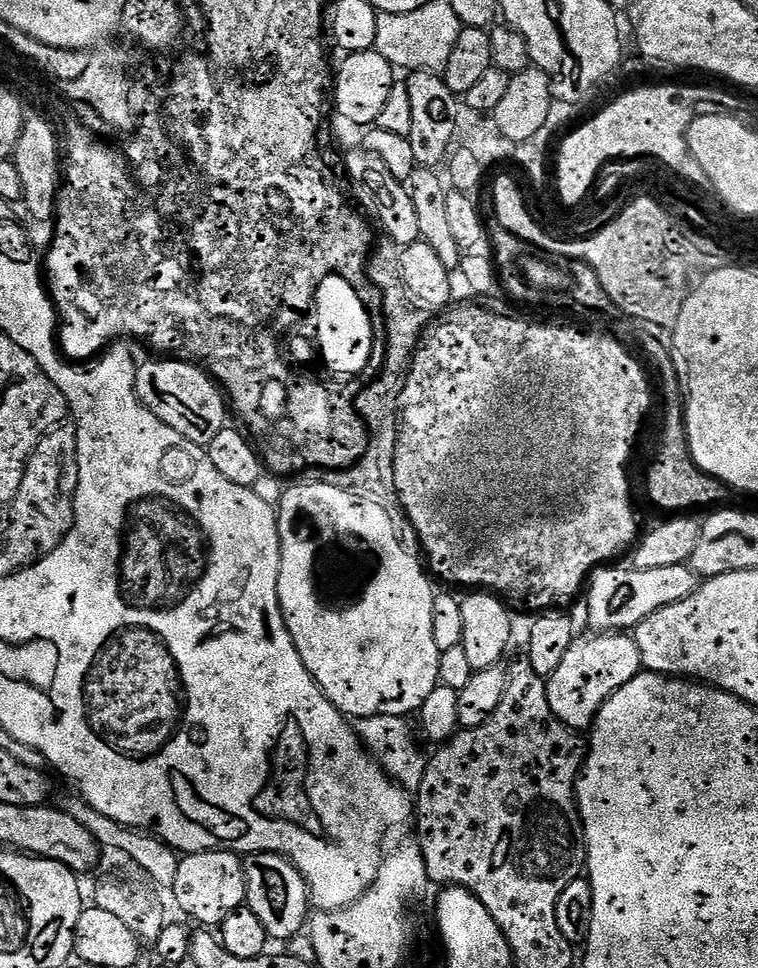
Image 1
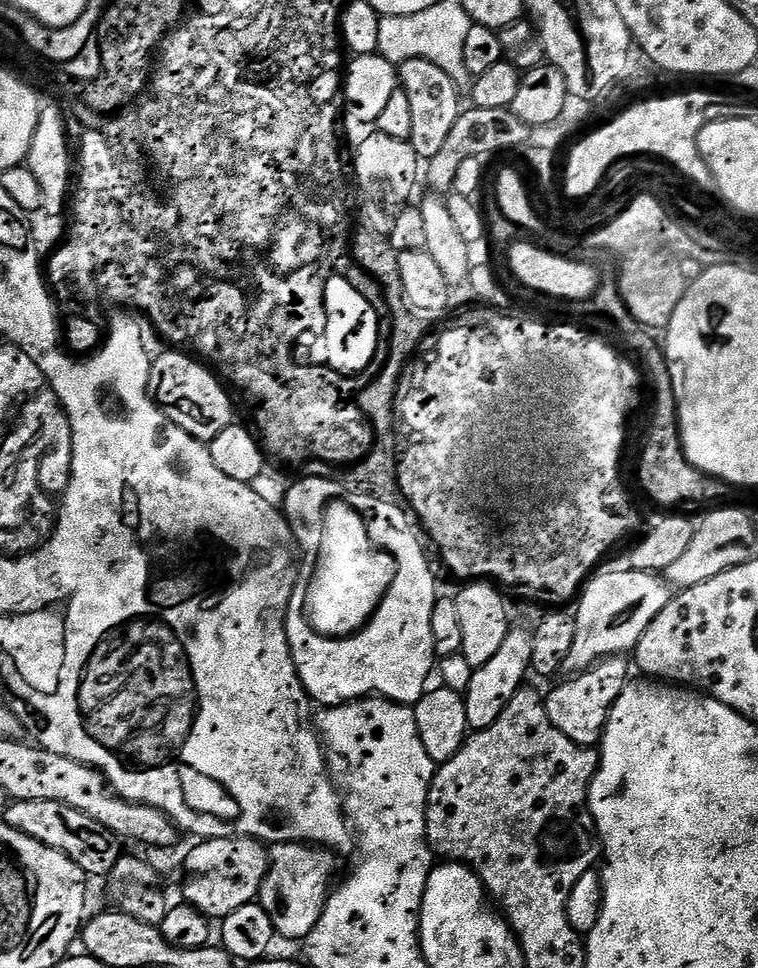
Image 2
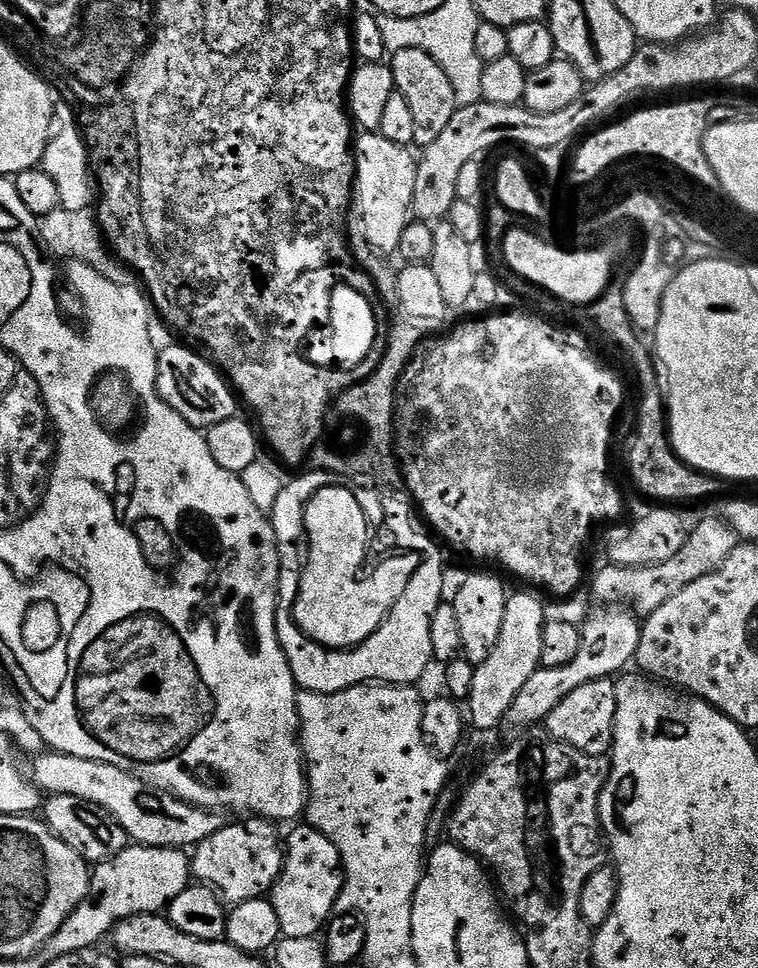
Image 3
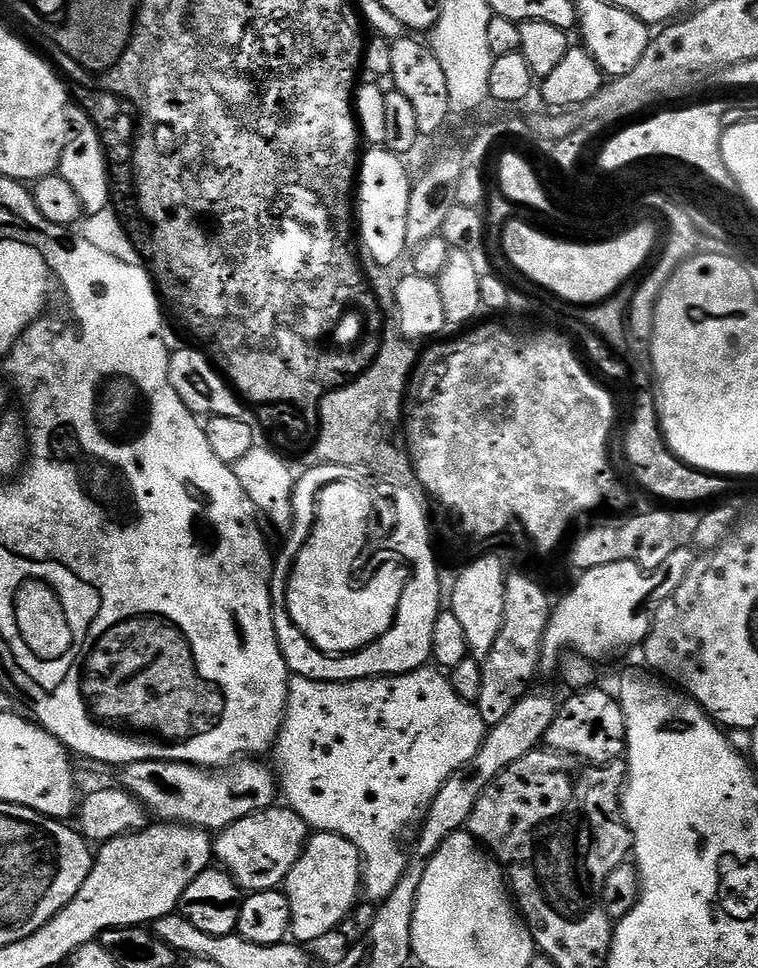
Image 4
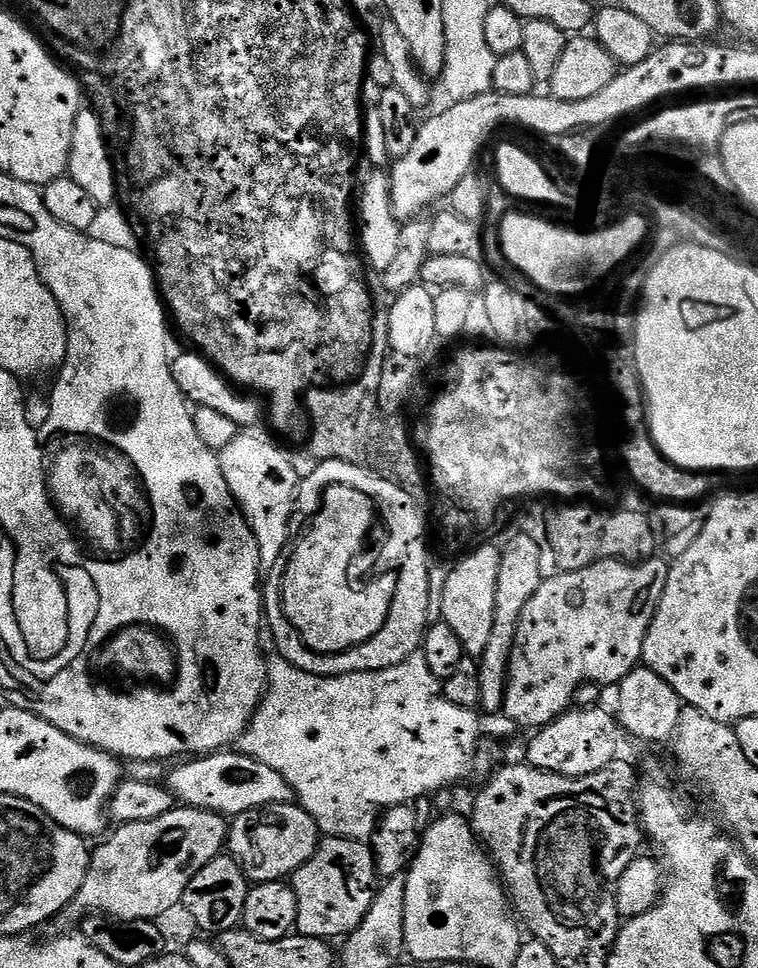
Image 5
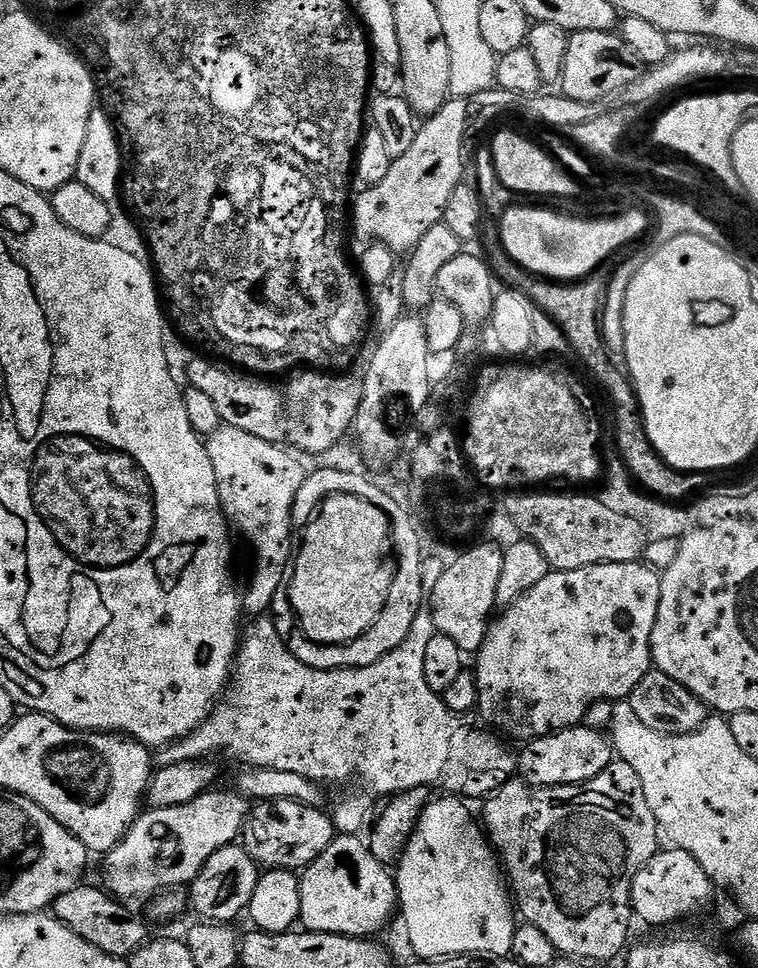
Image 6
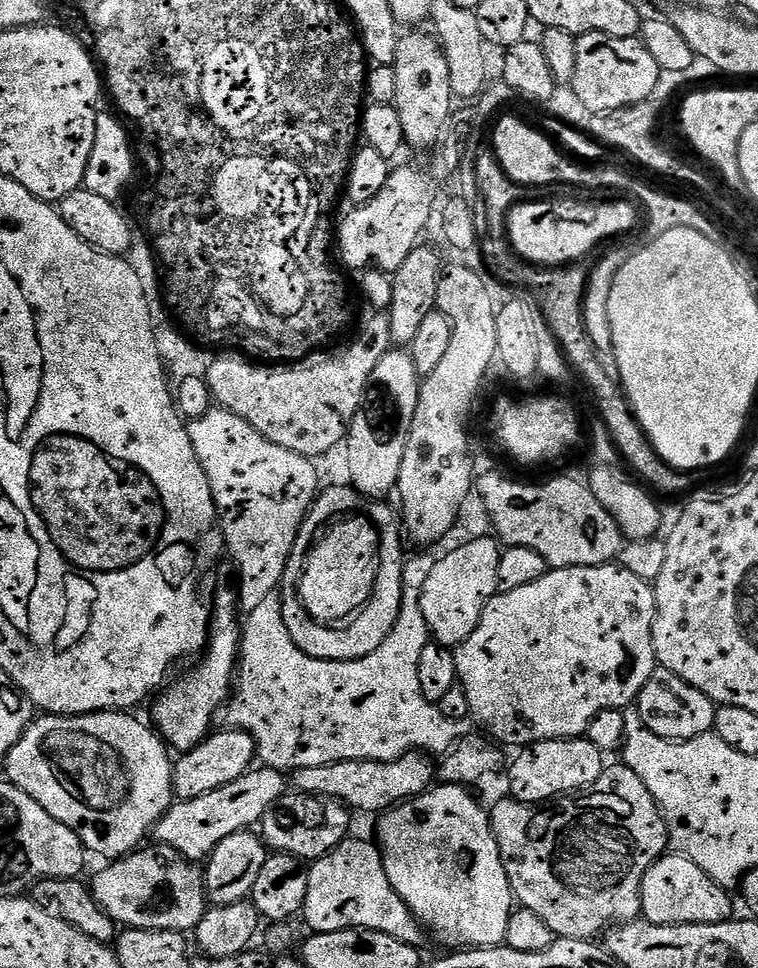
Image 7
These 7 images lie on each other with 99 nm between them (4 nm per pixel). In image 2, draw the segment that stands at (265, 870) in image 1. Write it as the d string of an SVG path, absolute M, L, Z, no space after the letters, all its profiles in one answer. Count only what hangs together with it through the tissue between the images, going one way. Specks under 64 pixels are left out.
M303 842L271 845L268 873L264 879L264 885L260 888L258 903L266 910L266 914L270 914L270 922L274 926L277 937L285 936L288 940L300 942L308 937L310 930L314 930L314 926L318 926L318 918L322 918L322 910L326 906L330 889L333 887L332 859L334 856L331 851Z

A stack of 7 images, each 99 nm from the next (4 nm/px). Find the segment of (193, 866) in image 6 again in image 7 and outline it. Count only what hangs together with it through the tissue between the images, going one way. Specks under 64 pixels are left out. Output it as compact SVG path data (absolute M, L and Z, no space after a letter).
M253 767L234 782L218 790L207 792L193 800L173 803L167 814L156 824L154 836L162 843L177 848L181 852L177 853L185 861L207 861L213 850L222 842L222 838L230 838L230 834L246 832L259 825L264 815L286 795L289 788L285 773L276 768Z

